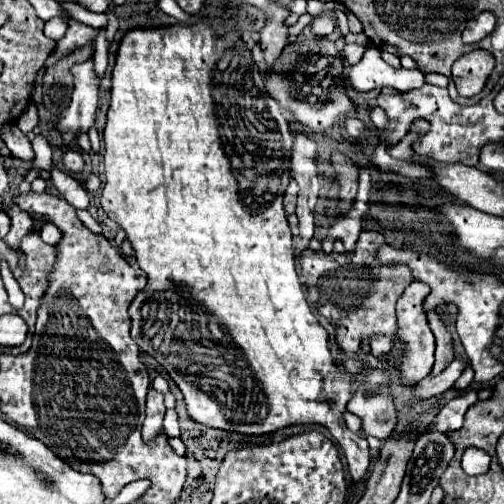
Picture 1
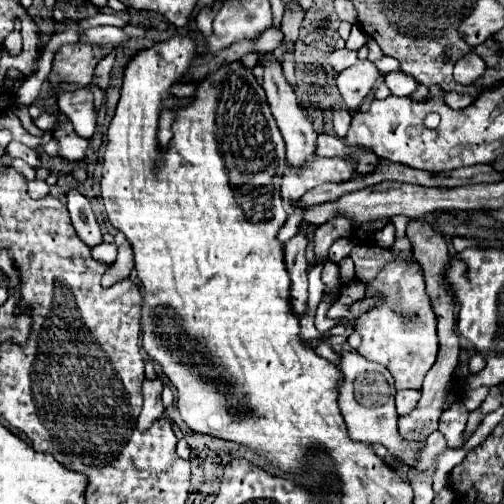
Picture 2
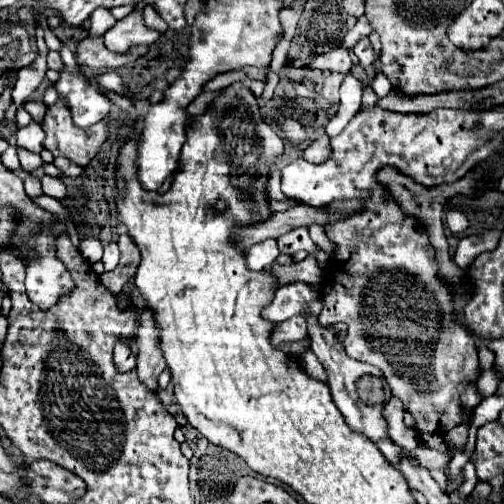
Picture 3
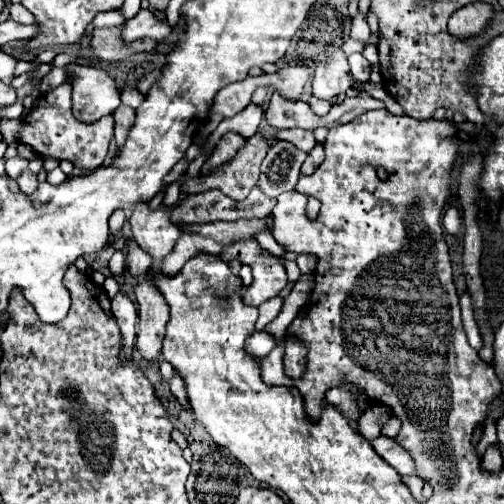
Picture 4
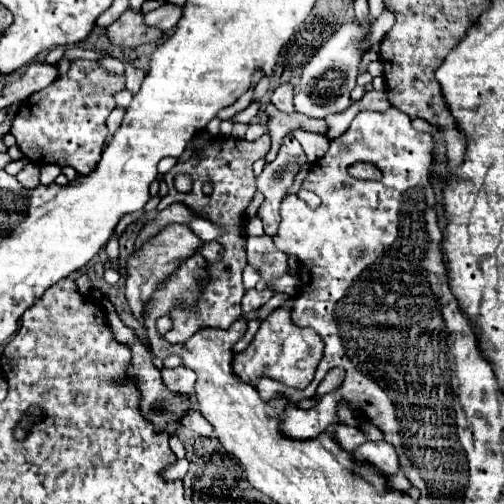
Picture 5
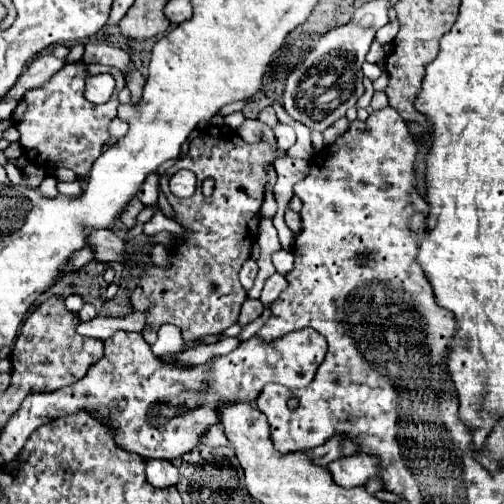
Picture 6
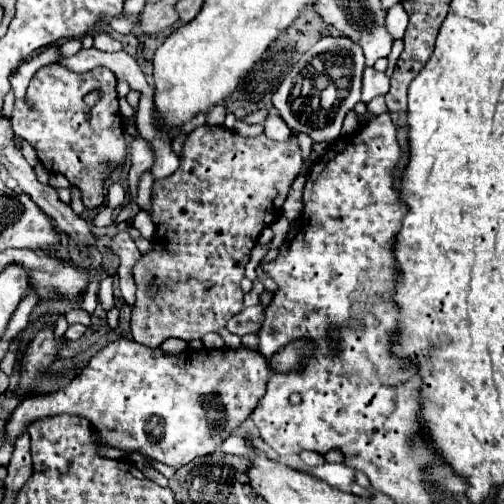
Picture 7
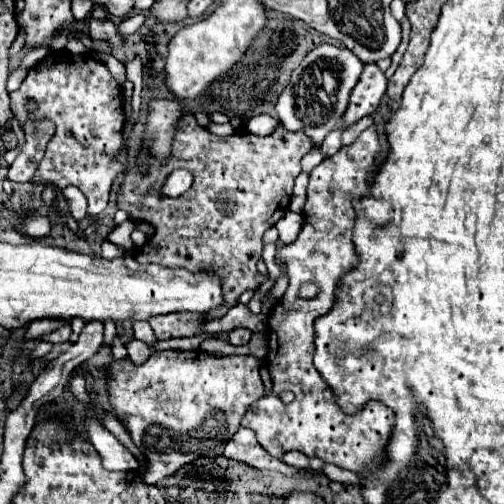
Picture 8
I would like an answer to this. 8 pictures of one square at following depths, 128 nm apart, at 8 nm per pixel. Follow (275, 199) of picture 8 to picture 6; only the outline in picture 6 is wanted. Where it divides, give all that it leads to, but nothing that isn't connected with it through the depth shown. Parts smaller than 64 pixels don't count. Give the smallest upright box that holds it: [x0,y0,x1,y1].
[130,126,274,344]

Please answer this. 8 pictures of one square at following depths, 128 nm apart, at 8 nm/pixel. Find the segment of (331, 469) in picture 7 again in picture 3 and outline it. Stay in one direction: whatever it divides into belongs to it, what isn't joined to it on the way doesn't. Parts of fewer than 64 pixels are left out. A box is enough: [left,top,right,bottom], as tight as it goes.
[376,440,450,470]

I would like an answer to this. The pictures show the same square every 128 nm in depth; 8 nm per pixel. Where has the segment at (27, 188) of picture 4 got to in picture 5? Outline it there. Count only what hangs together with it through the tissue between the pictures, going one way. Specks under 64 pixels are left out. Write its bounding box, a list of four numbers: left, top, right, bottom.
[16,162,40,188]

